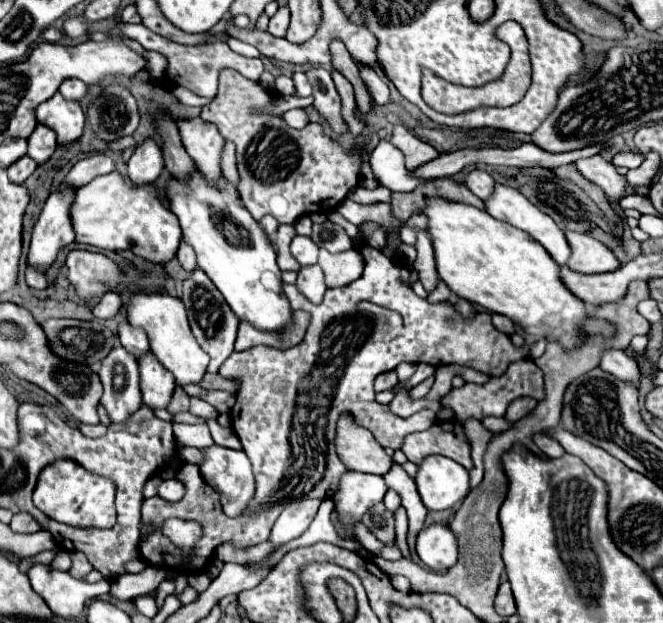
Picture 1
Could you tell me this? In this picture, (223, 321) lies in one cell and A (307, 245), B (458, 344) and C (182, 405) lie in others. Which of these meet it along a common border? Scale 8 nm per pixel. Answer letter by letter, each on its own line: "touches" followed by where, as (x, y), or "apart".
A: apart
B: touches (225, 360)
C: apart

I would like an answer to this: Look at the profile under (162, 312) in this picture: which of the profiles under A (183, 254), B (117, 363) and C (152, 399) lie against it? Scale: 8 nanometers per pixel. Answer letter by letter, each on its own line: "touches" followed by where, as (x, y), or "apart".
A: apart
B: apart
C: touches (164, 367)

